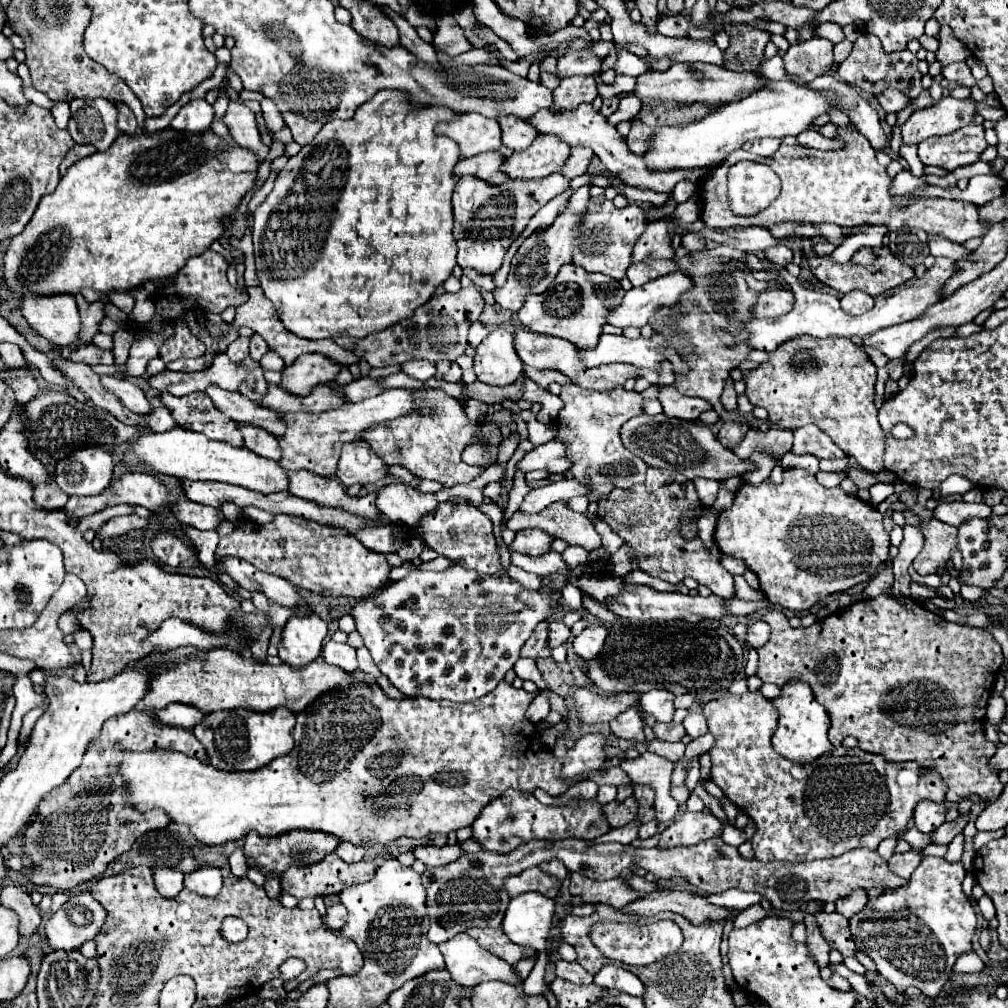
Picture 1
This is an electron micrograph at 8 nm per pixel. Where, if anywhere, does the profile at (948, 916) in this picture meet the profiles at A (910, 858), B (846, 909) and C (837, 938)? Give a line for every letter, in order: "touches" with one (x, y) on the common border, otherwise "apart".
A: touches (916, 867)
B: touches (859, 911)
C: touches (851, 935)

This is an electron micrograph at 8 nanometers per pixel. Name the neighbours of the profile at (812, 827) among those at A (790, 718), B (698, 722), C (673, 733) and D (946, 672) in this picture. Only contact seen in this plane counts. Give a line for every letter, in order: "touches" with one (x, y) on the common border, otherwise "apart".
A: touches (780, 753)
B: touches (706, 720)
C: apart
D: touches (905, 762)

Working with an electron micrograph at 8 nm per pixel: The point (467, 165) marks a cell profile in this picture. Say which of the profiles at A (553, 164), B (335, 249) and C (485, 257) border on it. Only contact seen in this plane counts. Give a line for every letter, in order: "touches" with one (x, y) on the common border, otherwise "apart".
A: touches (502, 169)
B: touches (455, 166)
C: touches (484, 179)

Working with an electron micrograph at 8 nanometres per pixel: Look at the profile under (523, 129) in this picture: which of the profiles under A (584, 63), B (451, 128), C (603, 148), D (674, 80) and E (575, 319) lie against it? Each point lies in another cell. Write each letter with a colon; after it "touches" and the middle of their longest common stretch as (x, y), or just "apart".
A: apart
B: touches (501, 131)
C: touches (531, 125)
D: apart
E: apart

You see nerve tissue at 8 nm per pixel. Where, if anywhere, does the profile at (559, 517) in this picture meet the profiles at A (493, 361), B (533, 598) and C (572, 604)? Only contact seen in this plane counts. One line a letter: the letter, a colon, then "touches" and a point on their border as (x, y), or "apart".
A: apart
B: apart
C: apart

